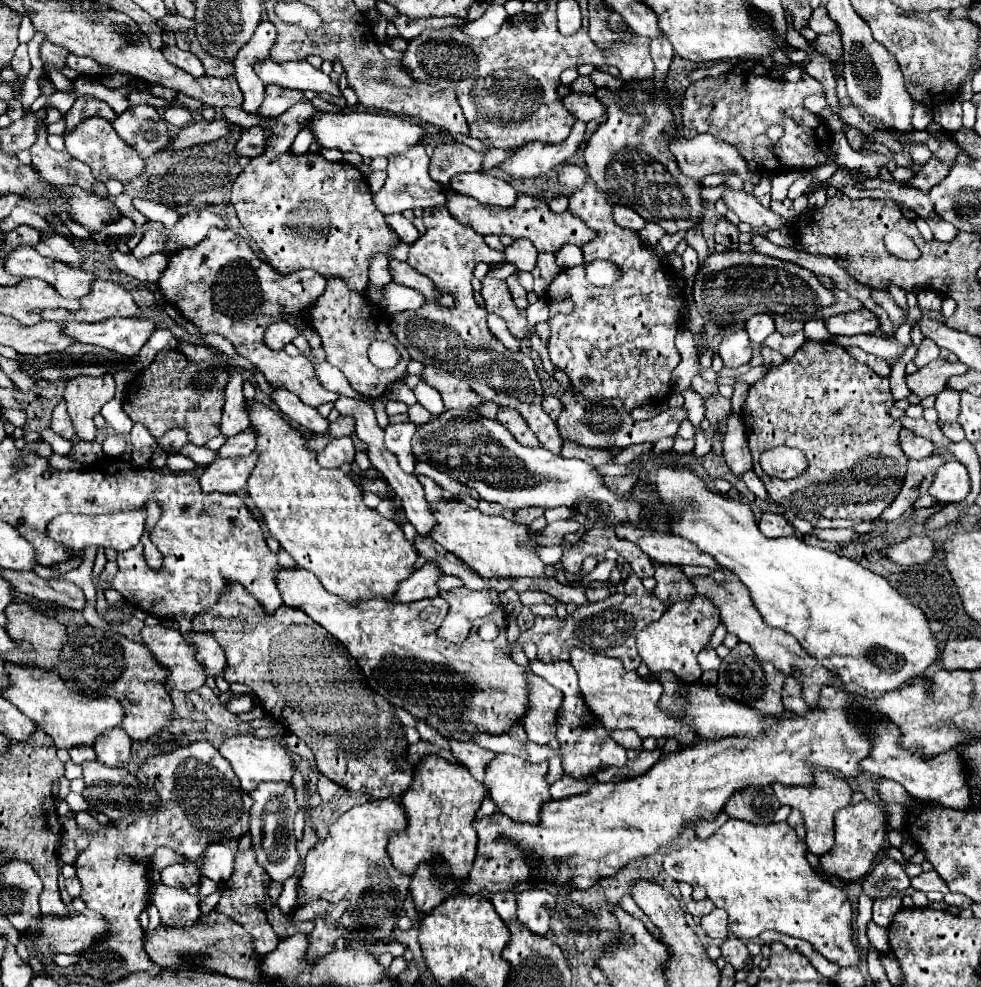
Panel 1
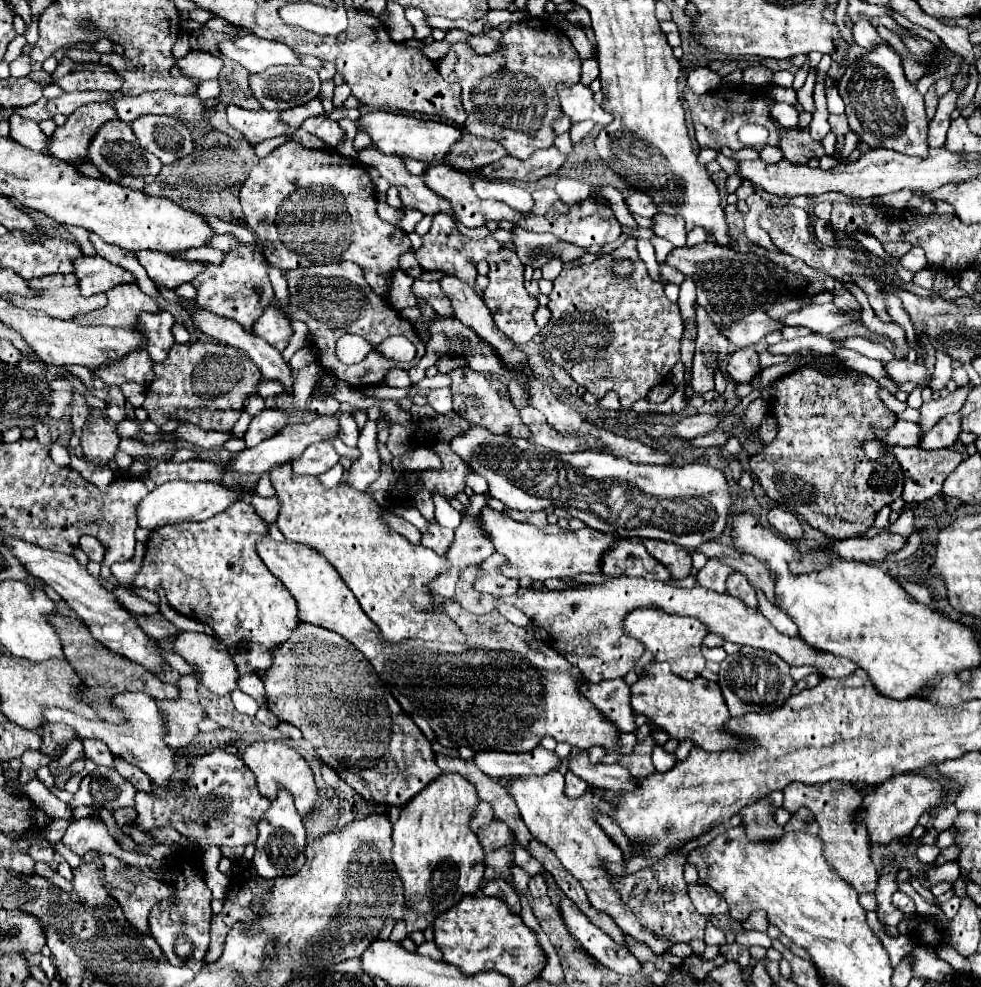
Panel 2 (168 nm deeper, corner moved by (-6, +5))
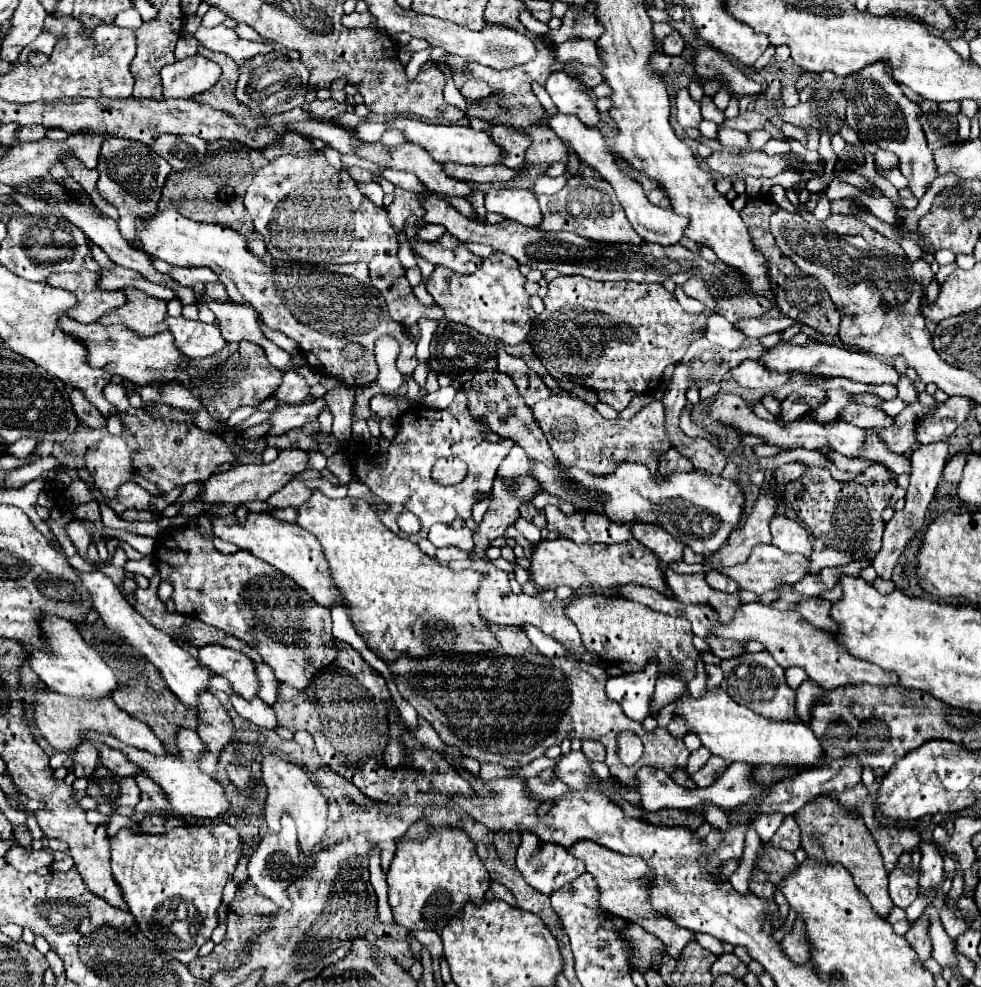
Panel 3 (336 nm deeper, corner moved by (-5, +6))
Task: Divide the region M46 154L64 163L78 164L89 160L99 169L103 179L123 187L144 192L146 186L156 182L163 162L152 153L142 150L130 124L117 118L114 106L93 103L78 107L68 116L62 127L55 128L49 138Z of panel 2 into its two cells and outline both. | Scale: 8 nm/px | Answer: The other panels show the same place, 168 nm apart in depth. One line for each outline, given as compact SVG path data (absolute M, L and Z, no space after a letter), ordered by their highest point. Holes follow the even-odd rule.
M93 103L78 107L62 127L55 128L45 153L70 164L88 160L91 140L95 138L99 128L112 119L118 119L114 106Z
M112 119L99 128L88 148L88 160L99 169L103 179L123 187L144 192L146 186L156 182L163 162L152 153L142 150L130 124L121 119Z

